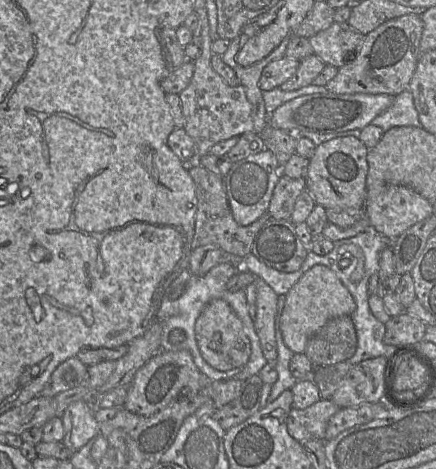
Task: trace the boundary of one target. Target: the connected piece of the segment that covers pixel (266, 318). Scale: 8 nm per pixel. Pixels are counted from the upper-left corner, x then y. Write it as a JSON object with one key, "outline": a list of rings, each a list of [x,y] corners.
{"outline":[[[256,277],[254,283],[257,289],[255,330],[259,336],[265,358],[268,362],[275,363],[278,354],[275,318],[279,295],[261,278]]]}

